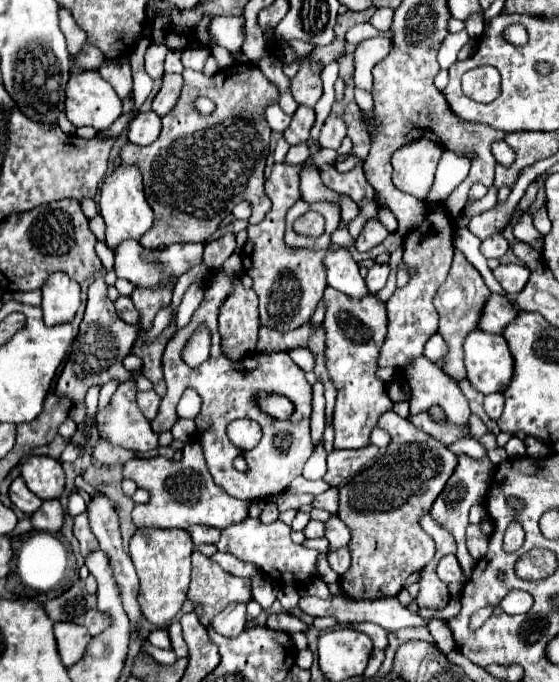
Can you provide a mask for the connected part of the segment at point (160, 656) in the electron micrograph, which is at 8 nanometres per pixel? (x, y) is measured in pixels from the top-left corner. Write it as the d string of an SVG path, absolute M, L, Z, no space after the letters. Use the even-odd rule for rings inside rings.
M146 640L146 648L148 648L148 652L154 656L154 660L160 662L160 664L164 664L164 666L172 666L172 664L178 660L172 650L158 650L158 648L154 648L148 640Z

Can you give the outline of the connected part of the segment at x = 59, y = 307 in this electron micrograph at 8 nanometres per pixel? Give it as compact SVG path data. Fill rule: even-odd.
M52 274L42 286L42 312L46 326L72 322L80 306L80 284L64 274Z

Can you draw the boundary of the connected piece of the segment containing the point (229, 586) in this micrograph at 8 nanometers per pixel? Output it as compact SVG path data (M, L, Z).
M192 552L192 582L188 590L192 606L202 604L202 626L220 614L228 604L248 604L252 600L250 578L224 572L216 562L200 552Z

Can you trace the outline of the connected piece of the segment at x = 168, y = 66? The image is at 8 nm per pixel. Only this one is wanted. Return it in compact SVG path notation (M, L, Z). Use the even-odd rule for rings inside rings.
M172 50L172 52L168 52L166 54L166 62L164 62L164 70L166 72L182 72L184 70L184 66L182 66L182 62L180 62L180 56L182 56L182 52L180 50Z

